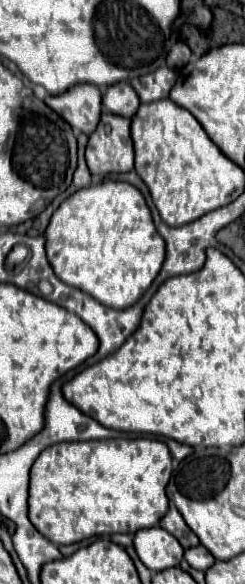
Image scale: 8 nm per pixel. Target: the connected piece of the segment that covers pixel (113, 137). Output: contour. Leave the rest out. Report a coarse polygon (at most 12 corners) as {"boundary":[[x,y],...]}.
{"boundary":[[103,111],[87,143],[93,175],[135,169],[131,119]]}

